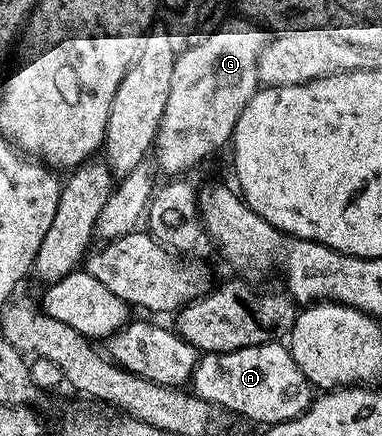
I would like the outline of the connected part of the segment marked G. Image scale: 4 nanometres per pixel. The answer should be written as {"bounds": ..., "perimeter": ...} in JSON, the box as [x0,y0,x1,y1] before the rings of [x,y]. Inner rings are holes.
{"bounds":[156,23,264,179],"perimeter":[[[254,23],[219,24],[195,45],[179,52],[172,67],[168,101],[156,140],[156,165],[174,179],[186,175],[197,161],[231,144],[234,128],[252,95],[260,88],[258,60],[264,44],[263,30]]]}

